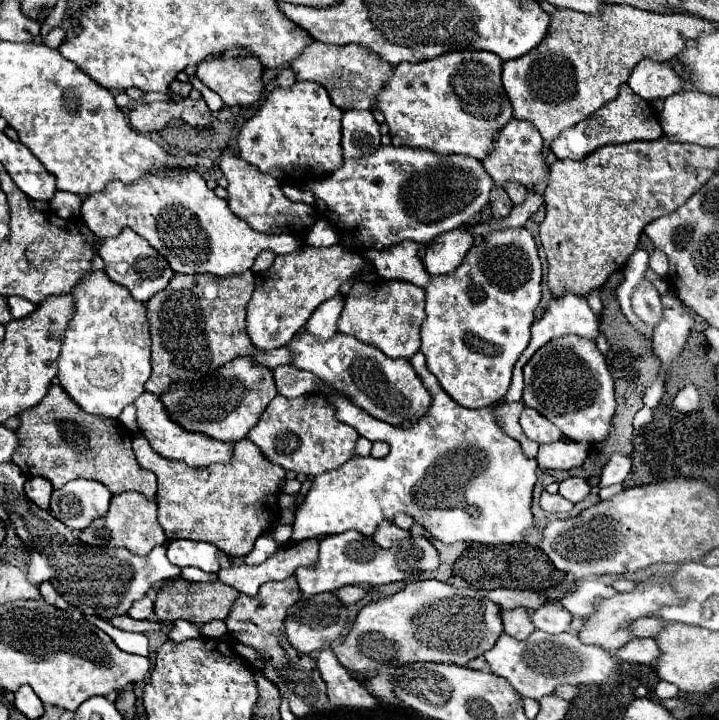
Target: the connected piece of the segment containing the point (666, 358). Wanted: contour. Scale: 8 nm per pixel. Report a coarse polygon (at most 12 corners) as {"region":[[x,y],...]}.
{"region":[[672,291],[652,349],[668,369],[684,349],[694,319]]}

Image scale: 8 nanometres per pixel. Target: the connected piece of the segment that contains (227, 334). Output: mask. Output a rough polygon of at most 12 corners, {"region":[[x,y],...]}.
{"region":[[254,273],[176,275],[148,303],[160,395],[252,351]]}

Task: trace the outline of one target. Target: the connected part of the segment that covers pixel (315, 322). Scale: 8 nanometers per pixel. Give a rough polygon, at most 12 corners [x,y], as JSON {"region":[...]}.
{"region":[[338,293],[316,307],[304,329],[320,339],[336,333],[344,307]]}

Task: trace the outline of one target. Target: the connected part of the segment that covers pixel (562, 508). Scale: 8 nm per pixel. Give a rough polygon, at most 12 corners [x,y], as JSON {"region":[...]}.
{"region":[[542,493],[540,507],[552,515],[566,515],[572,503],[562,495]]}

